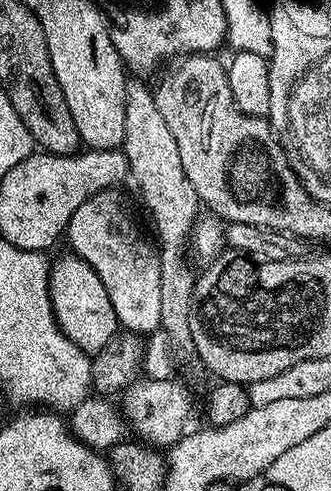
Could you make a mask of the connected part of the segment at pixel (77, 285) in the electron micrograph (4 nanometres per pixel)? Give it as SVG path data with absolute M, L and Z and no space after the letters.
M65 252L65 257L53 260L48 274L48 290L52 300L52 310L56 316L58 327L82 351L89 355L101 353L112 342L118 333L118 322L114 315L114 307L110 303L110 295L106 295L106 287L102 287L102 279L81 257L75 253Z

